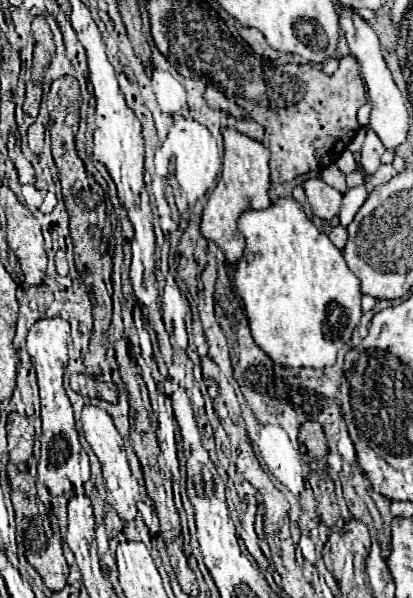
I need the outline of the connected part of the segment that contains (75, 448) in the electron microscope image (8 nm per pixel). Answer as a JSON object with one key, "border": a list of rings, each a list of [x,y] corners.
{"border":[[[43,318],[43,320],[37,320],[29,334],[27,334],[27,352],[31,356],[31,362],[37,370],[37,382],[39,382],[39,396],[41,396],[41,418],[43,418],[43,434],[39,438],[41,442],[41,456],[39,456],[39,472],[37,472],[37,478],[47,486],[47,490],[51,492],[51,496],[61,496],[63,492],[67,490],[74,490],[77,488],[77,492],[84,494],[83,485],[90,479],[90,462],[87,454],[81,450],[81,442],[79,442],[79,436],[77,436],[77,430],[75,430],[75,420],[73,420],[73,408],[71,408],[71,402],[65,394],[65,388],[63,388],[63,370],[67,366],[67,340],[69,340],[69,322],[65,322],[63,318]]]}

